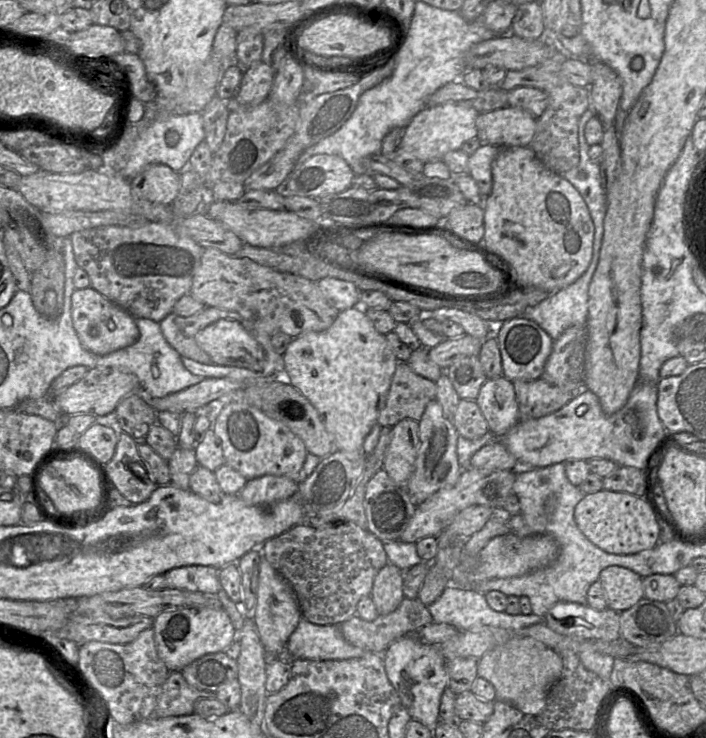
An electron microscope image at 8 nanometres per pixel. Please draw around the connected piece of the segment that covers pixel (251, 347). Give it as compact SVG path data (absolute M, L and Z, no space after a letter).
M221 319L200 330L195 341L219 366L262 371L264 351L256 339L232 319Z

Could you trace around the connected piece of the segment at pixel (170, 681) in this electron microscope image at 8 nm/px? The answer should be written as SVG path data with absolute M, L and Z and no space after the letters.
M170 671L152 717L191 715L194 713L195 702L202 698L216 698L215 692L198 690L187 683L181 671Z

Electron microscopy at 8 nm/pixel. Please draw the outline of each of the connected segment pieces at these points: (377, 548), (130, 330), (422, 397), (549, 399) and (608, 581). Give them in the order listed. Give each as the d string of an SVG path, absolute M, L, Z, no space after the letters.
M330 522L320 527L302 523L256 549L260 549L271 566L291 585L302 617L316 625L339 625L356 615L358 602L371 595L376 575L388 563L383 542L370 531L352 522Z
M92 287L76 289L73 292L71 316L81 345L94 354L109 354L128 347L139 339L140 334L135 317Z
M398 363L388 391L384 408L380 411L377 425L392 429L404 419L420 422L427 404L436 399L436 384L414 373L407 363Z
M543 378L513 381L519 405L519 421L551 414L566 405L575 395L564 392Z
M609 566L601 571L598 580L604 588L609 609L622 612L644 598L643 578L631 569Z

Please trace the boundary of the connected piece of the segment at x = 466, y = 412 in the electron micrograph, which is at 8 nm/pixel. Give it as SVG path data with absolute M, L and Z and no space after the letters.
M460 399L451 421L459 436L466 439L477 439L489 431L488 423L475 400Z

